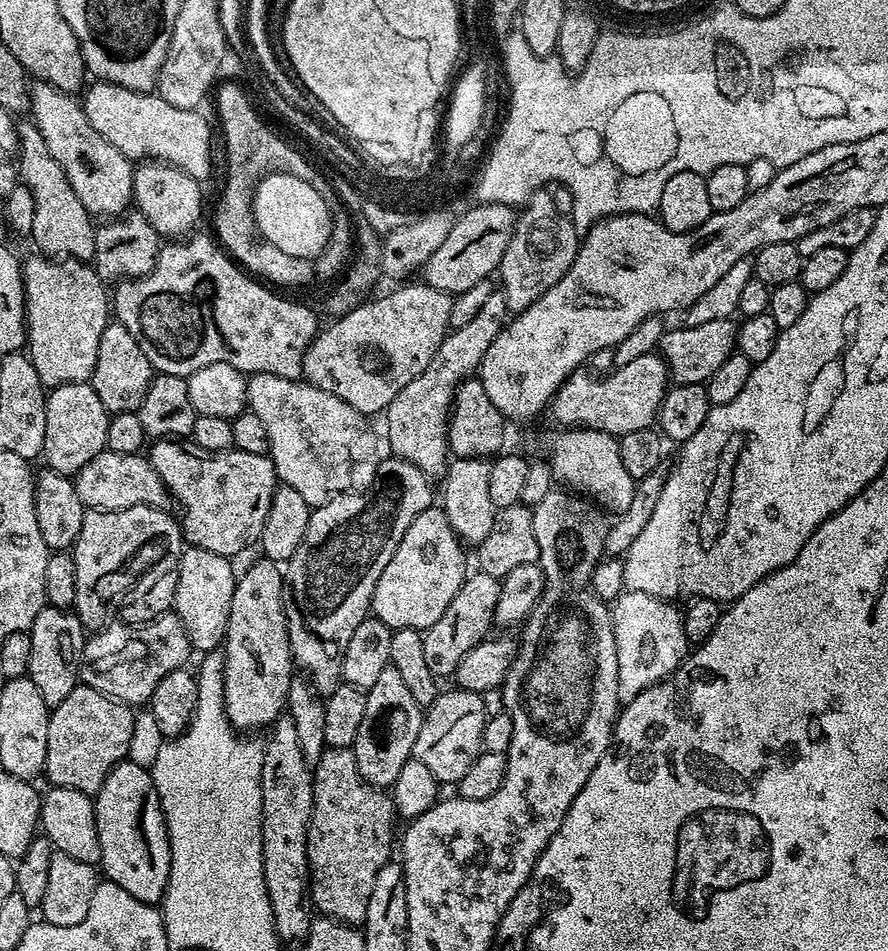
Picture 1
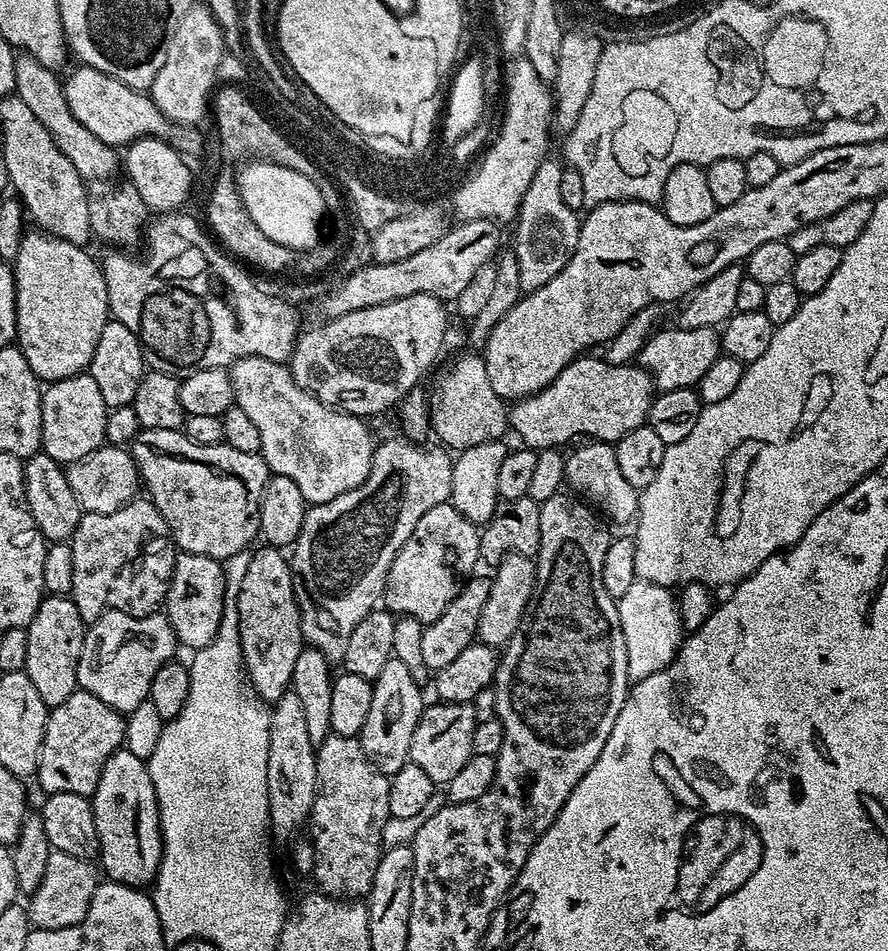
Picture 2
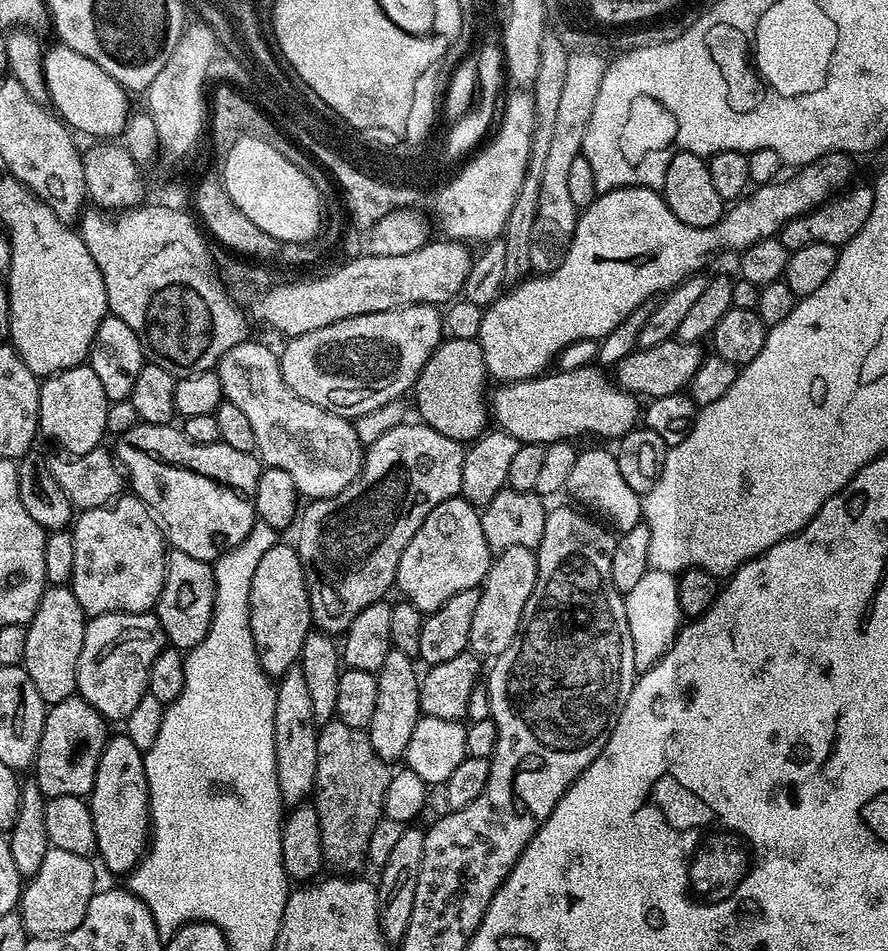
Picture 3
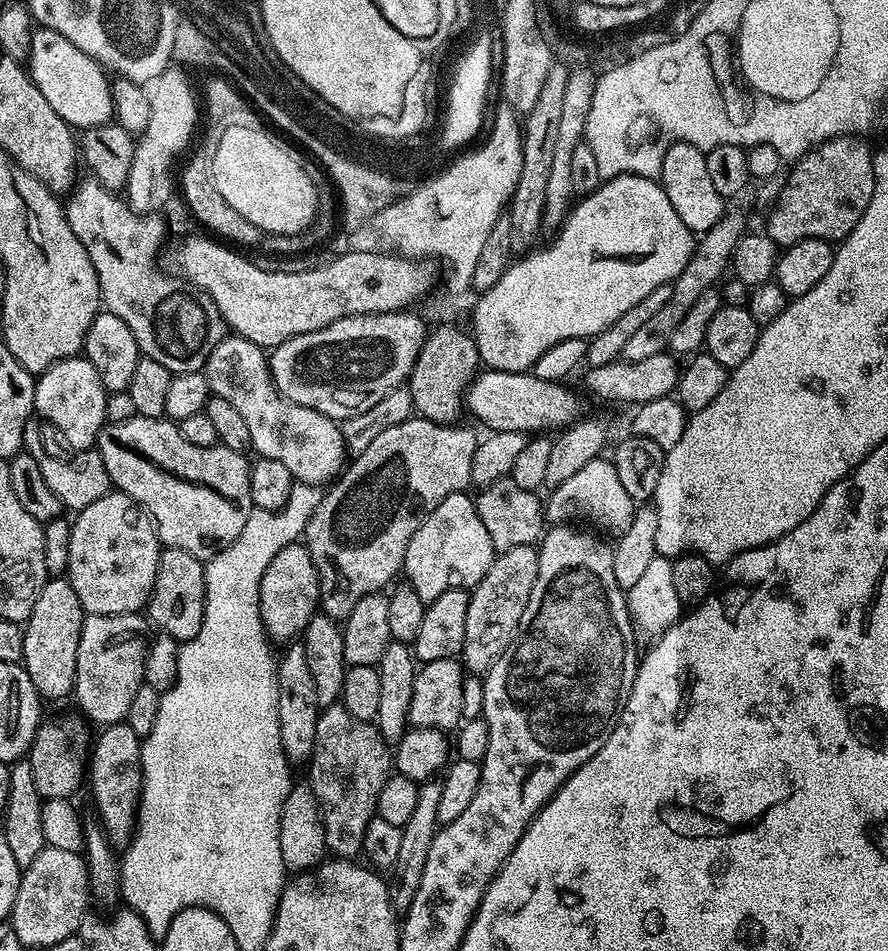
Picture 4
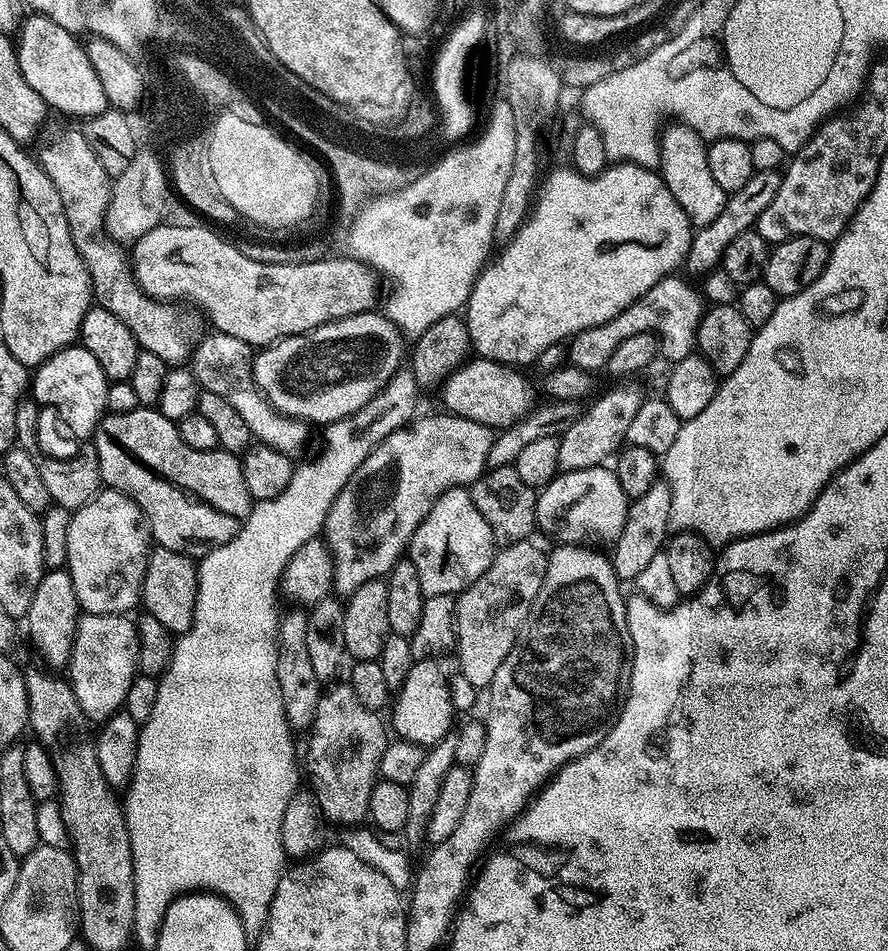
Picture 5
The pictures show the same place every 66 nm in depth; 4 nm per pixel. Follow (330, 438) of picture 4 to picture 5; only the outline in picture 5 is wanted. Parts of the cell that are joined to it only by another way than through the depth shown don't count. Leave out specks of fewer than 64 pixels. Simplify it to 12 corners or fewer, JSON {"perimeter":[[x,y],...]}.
{"perimeter":[[213,331],[190,367],[253,437],[295,457],[309,421],[277,412],[252,377],[254,349]]}

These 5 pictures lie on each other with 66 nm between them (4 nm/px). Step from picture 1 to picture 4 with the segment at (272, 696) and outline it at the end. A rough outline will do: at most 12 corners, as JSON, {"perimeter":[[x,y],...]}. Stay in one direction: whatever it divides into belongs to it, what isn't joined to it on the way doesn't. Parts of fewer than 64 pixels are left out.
{"perimeter":[[303,543],[266,566],[260,613],[269,641],[295,641],[320,608]]}

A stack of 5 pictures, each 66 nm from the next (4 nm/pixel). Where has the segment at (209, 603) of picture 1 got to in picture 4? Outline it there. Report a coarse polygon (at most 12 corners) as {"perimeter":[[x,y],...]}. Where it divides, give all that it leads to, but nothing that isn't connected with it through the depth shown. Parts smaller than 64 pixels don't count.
{"perimeter":[[186,550],[158,558],[151,623],[178,642],[202,630],[204,566]]}

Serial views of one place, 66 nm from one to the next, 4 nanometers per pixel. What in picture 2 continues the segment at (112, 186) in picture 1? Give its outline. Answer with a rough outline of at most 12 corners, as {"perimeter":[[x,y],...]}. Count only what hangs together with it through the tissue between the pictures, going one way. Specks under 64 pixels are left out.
{"perimeter":[[32,55],[16,58],[26,102],[86,182],[113,179],[117,149],[82,126],[61,77]]}

